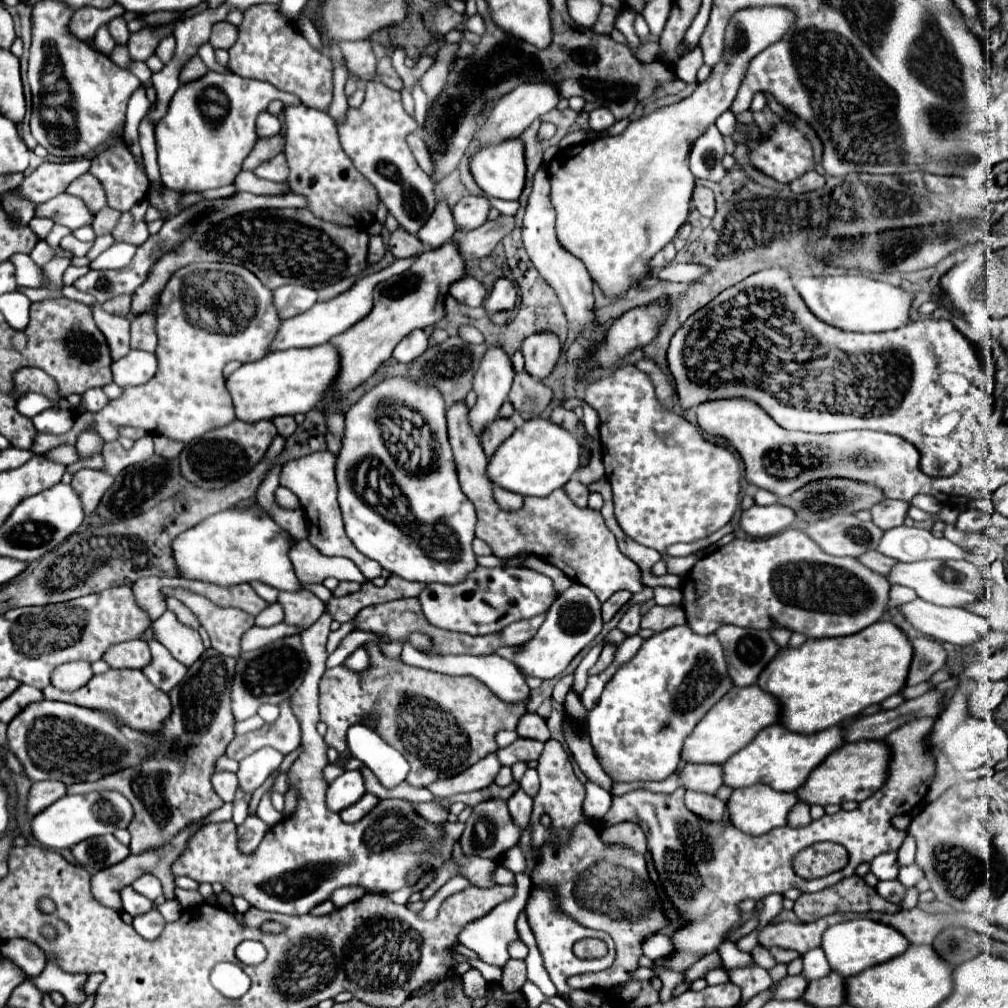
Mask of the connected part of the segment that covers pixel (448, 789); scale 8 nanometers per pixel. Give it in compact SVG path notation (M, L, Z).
M489 754L489 756L481 758L477 764L473 764L471 768L467 768L465 772L451 776L449 780L437 780L437 782L429 784L427 790L437 798L453 796L453 794L459 794L459 792L483 790L493 782L499 768L501 768L501 764L499 764L497 756Z

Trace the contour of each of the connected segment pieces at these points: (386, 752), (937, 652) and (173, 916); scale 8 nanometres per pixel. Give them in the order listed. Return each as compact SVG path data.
M355 724L349 728L347 744L351 754L365 762L367 768L387 788L397 786L409 774L409 762L405 760L405 756L363 724Z
M915 638L913 644L915 644L913 646L915 656L909 670L909 680L907 680L909 686L929 680L947 662L947 652L939 642L929 640L929 638Z
M167 900L167 902L165 902L165 904L161 904L157 910L161 912L161 916L163 916L167 922L175 922L175 920L177 920L177 916L179 916L181 906L179 906L179 902L177 902L177 900Z

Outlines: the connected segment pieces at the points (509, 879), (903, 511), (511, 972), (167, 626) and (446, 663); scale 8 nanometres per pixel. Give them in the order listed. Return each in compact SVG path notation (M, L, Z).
M497 866L495 872L493 872L493 880L497 884L515 884L515 874L509 872L509 870L505 870L503 866Z
M881 500L877 502L869 512L871 512L871 520L873 524L881 526L883 530L891 530L895 526L901 526L905 516L907 516L907 508L909 504L907 502L901 502L901 500Z
M509 960L507 966L503 968L503 976L501 976L501 986L505 988L505 992L521 990L521 984L525 980L527 980L525 960Z
M169 610L165 612L165 616L153 622L153 628L155 628L155 640L159 640L187 668L195 660L199 660L199 656L205 650L199 632L181 624Z
M409 644L403 646L403 654L401 654L401 660L405 664L411 664L411 666L421 666L421 668L427 668L427 670L437 670L437 672L443 672L443 674L469 674L469 676L475 676L479 680L483 680L493 694L497 694L501 700L505 702L519 702L519 700L525 700L529 696L529 686L525 684L525 678L523 674L519 672L519 668L515 664L509 664L509 660L497 656L497 654L489 654L489 656L469 656L469 654L457 654L457 656L429 656L429 654L423 654L423 652L417 652L413 650Z

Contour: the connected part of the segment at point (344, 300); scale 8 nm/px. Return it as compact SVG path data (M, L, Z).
M397 260L391 266L369 274L369 276L361 276L349 290L345 290L343 294L327 300L327 302L317 302L313 308L309 308L307 312L303 312L301 316L289 318L281 322L281 328L277 332L275 342L271 344L271 352L275 350L287 350L287 348L311 348L311 346L319 346L323 342L329 342L333 336L349 330L353 324L357 324L361 318L365 318L369 314L369 310L373 308L373 288L405 270L409 270L409 262L407 260Z

